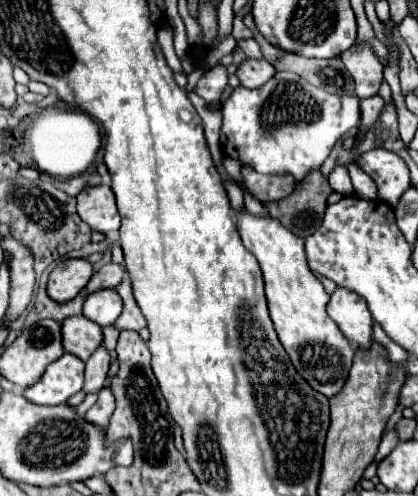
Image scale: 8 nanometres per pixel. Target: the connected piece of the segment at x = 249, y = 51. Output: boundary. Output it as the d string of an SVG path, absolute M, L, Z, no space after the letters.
M239 39L237 45L245 51L247 57L251 57L251 59L263 59L261 49L257 47L257 41L253 41L253 39Z

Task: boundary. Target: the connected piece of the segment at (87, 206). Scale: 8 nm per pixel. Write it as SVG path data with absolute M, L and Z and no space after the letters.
M85 187L77 195L77 213L93 231L103 233L112 241L119 240L121 217L111 187Z

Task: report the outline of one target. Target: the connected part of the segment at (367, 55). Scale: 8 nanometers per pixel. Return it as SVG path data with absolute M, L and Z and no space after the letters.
M353 45L349 51L341 55L347 71L355 79L355 93L361 97L377 95L383 81L383 65L377 61L373 49L369 45Z

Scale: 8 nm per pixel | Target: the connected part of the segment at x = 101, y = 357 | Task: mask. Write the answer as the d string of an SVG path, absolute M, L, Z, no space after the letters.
M101 345L87 361L85 367L85 387L83 391L89 393L99 393L103 389L103 381L107 377L109 371L109 353L105 351L105 347Z

